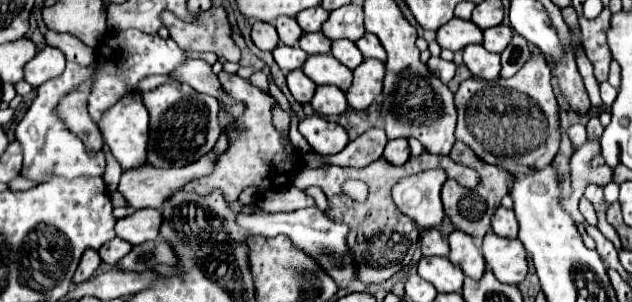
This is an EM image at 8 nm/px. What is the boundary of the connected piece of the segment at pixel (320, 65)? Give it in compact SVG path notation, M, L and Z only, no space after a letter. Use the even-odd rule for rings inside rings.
M330 53L312 55L306 59L302 71L316 83L316 85L336 85L346 91L352 83L352 71L334 59Z

